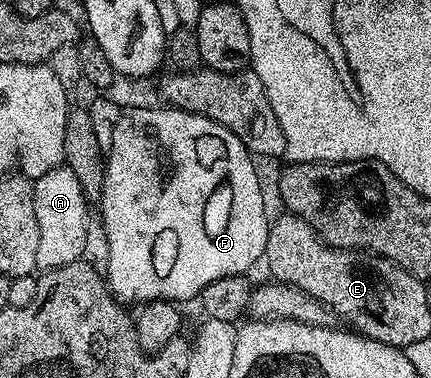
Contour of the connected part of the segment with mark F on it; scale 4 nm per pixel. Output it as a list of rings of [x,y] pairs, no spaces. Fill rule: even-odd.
[[[98,99],[94,103],[94,107],[89,108],[90,116],[92,117],[92,125],[96,125],[96,141],[100,141],[100,149],[102,150],[102,158],[106,161],[106,168],[104,169],[104,185],[102,186],[102,198],[100,206],[102,206],[102,231],[106,234],[106,267],[104,266],[104,278],[106,284],[110,286],[110,291],[113,293],[115,299],[123,305],[141,305],[144,303],[151,303],[153,299],[168,299],[171,301],[183,301],[182,299],[197,300],[204,288],[212,285],[212,281],[220,281],[220,277],[232,277],[233,275],[246,275],[249,272],[249,267],[254,262],[261,260],[266,253],[266,242],[268,241],[268,233],[270,232],[270,224],[272,222],[271,216],[266,216],[266,195],[262,192],[262,179],[258,176],[258,171],[254,168],[255,160],[252,158],[249,151],[242,146],[240,137],[236,137],[224,125],[220,125],[216,121],[212,121],[203,115],[197,115],[191,111],[181,111],[178,107],[171,107],[169,105],[161,105],[162,107],[125,107],[122,103],[113,103],[110,99]],[[226,183],[226,187],[230,190],[230,204],[227,207],[219,209],[215,215],[206,215],[206,210],[210,207],[210,198],[214,195],[214,190],[217,187],[222,187]]]

